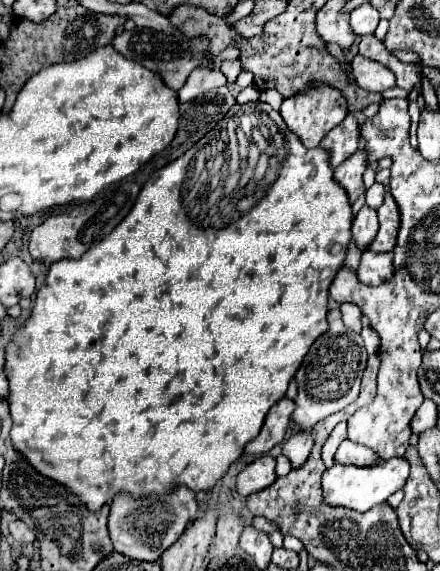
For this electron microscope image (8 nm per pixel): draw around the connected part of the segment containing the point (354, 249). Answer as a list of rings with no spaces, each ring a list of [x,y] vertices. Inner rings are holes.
[[[352,239],[350,245],[348,245],[348,253],[346,253],[346,265],[348,265],[352,271],[356,271],[358,263],[360,263],[360,255],[362,255],[362,251],[358,249],[358,245],[356,245],[354,239]]]

